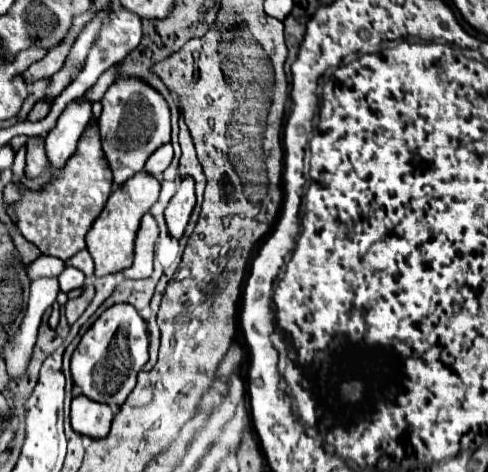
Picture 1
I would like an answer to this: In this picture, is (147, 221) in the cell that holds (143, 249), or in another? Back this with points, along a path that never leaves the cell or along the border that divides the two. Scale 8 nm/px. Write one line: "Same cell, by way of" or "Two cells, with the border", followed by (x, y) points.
Same cell, by way of (147, 235)

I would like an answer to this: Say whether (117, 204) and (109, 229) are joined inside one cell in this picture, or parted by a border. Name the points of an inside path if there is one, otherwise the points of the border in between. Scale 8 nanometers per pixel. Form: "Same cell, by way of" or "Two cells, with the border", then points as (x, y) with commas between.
Same cell, by way of (112, 218)

